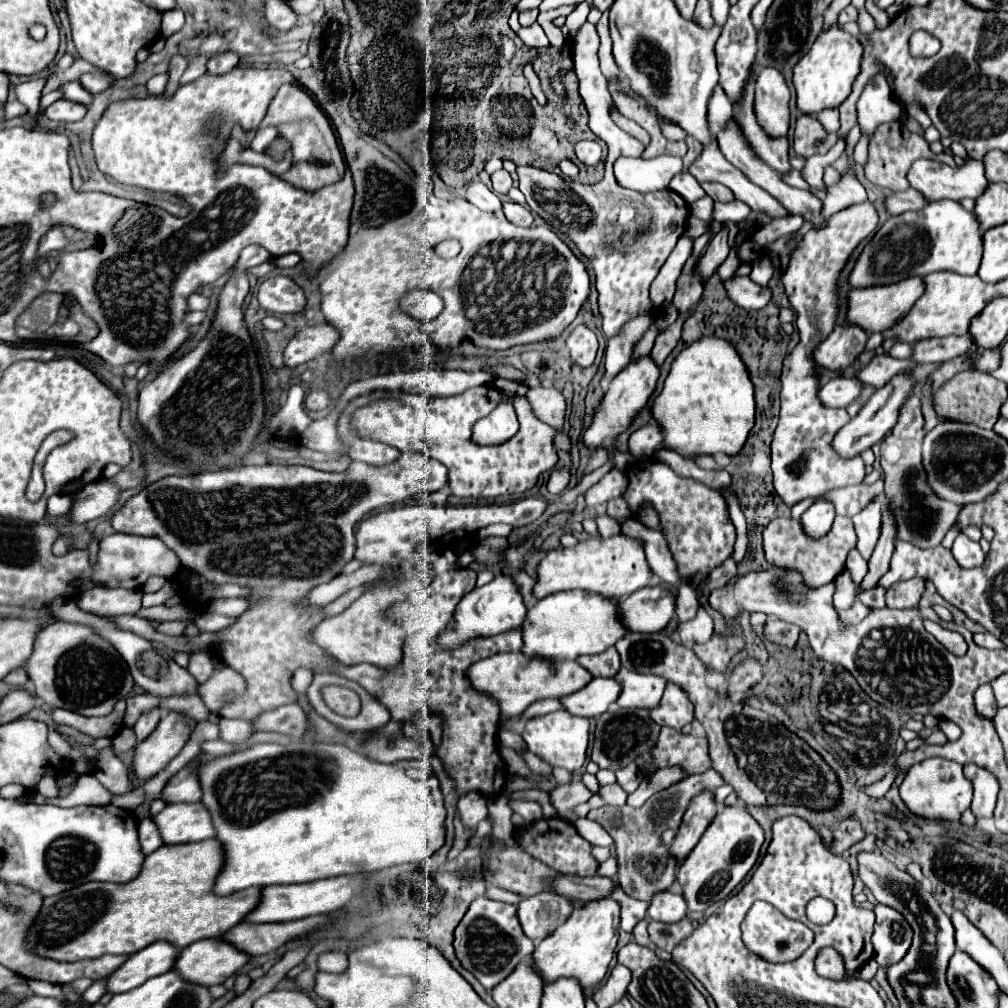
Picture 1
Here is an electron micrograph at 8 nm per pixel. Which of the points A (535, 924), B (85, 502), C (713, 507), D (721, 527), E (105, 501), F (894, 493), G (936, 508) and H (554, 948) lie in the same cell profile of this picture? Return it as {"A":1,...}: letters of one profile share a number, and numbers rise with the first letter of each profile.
{"A":1,"B":2,"C":3,"D":3,"E":2,"F":4,"G":4,"H":5}

